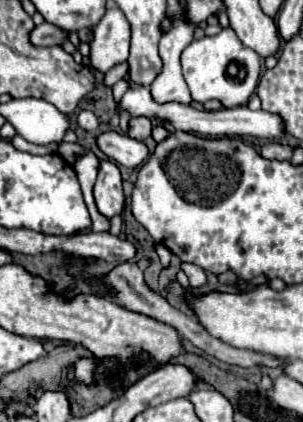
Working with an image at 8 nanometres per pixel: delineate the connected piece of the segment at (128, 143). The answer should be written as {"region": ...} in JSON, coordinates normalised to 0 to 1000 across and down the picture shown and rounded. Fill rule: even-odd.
{"region":[[[389,313],[330,318],[323,346],[363,379],[376,379],[416,398],[455,398],[495,370],[495,355],[475,336],[442,332],[416,318],[389,318]]]}

